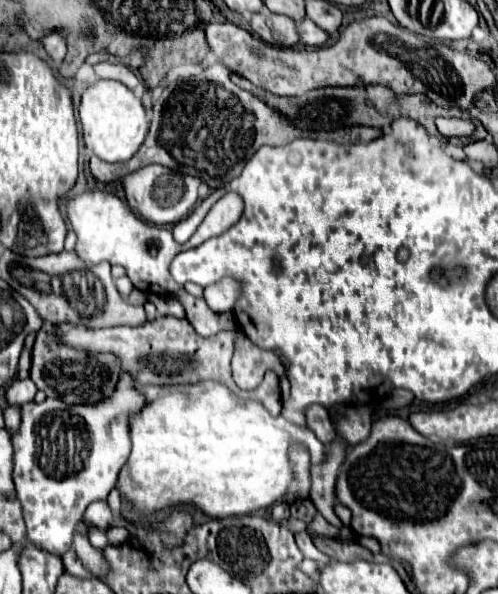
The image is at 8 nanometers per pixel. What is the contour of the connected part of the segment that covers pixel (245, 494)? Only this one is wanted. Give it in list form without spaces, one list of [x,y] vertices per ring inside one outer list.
[[[204,381],[194,385],[136,385],[136,389],[146,397],[146,403],[138,413],[130,415],[132,453],[120,469],[116,489],[140,517],[154,515],[168,507],[192,507],[206,517],[220,519],[254,513],[286,497],[288,485],[294,479],[286,457],[290,441],[304,443],[312,455],[312,463],[324,459],[326,447],[310,429],[302,429],[282,415],[272,417],[262,403],[244,401],[226,385]]]

